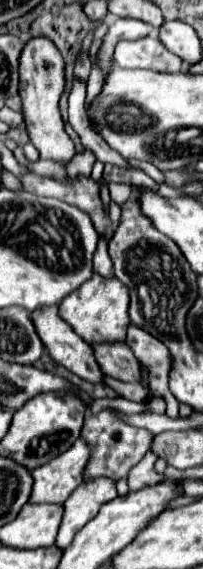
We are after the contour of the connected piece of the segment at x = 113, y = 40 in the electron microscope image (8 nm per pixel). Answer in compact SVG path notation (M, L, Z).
M118 18L108 34L104 36L104 44L106 48L102 48L102 64L112 64L114 58L114 48L120 40L138 40L142 36L148 36L148 32L152 32L152 26L142 22L142 20L134 20L134 18Z

